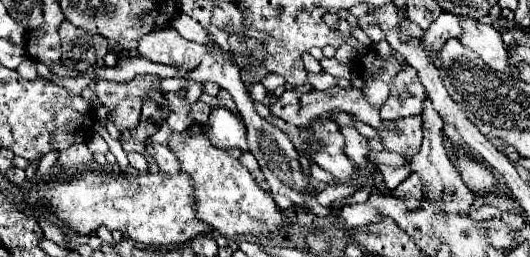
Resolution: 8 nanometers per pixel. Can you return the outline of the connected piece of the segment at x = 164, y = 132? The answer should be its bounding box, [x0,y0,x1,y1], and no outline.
[147,89,211,145]

